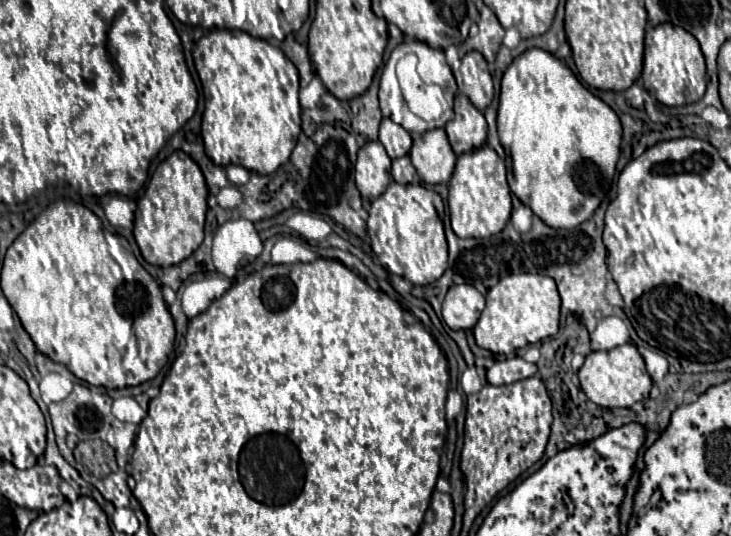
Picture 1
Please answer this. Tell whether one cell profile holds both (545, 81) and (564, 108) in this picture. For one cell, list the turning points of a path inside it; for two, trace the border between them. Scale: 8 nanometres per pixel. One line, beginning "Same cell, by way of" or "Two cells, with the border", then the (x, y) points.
Same cell, by way of (561, 95)

